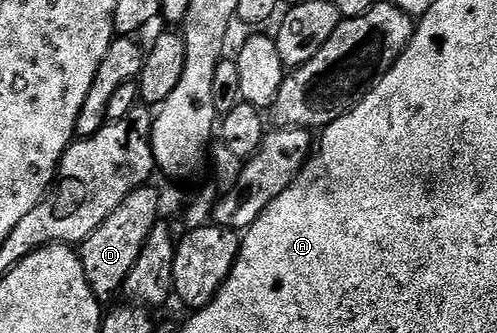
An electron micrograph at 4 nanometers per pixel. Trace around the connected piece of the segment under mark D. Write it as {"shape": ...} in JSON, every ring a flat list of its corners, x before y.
{"shape":[[152,187,135,189,82,243,78,255,85,279,99,302,107,303,120,296,129,271,133,271,133,263,137,263,137,255,141,255,141,247,145,247,145,239,149,239,149,231,153,231,160,220,158,191]]}

